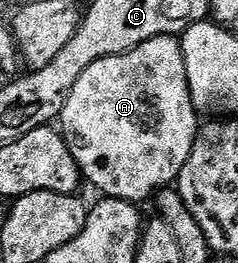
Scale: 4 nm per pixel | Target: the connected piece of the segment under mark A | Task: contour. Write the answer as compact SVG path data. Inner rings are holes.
M173 35L152 37L152 41L144 41L131 51L88 65L66 94L60 116L61 133L83 180L102 191L98 193L107 199L122 199L135 205L141 204L141 199L149 200L177 180L184 161L188 161L188 153L192 153L199 126L200 116L188 89L182 45Z

